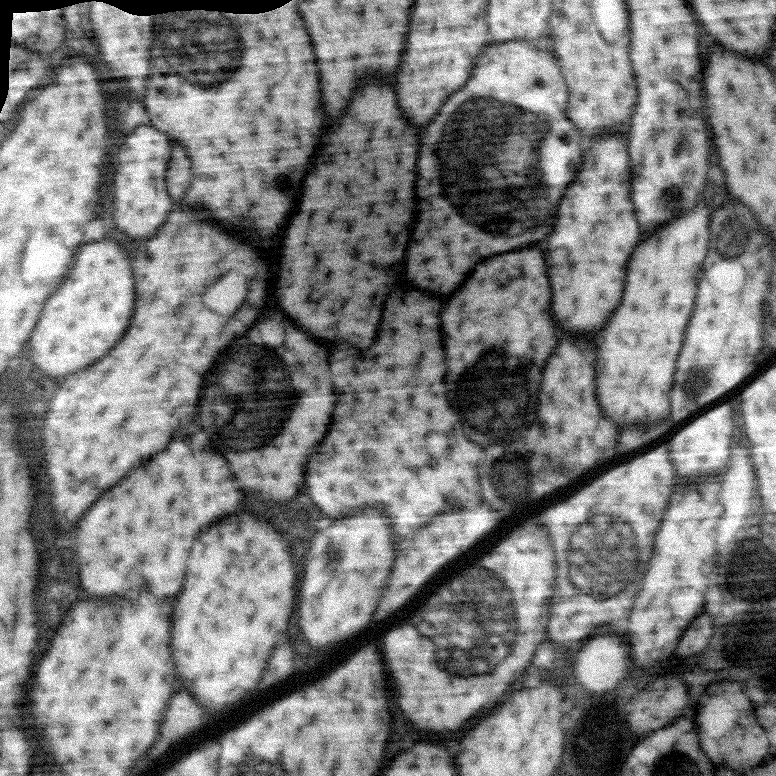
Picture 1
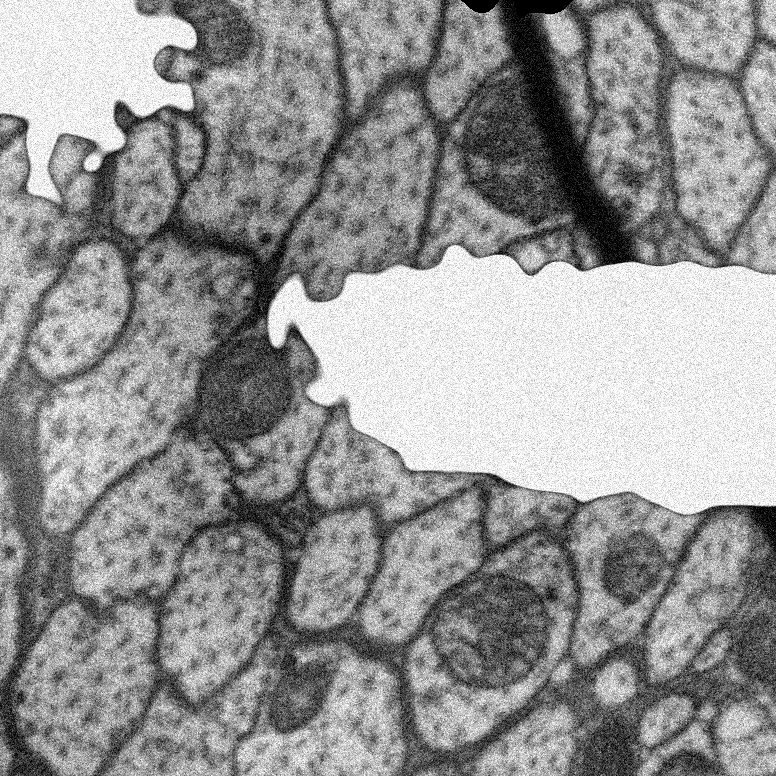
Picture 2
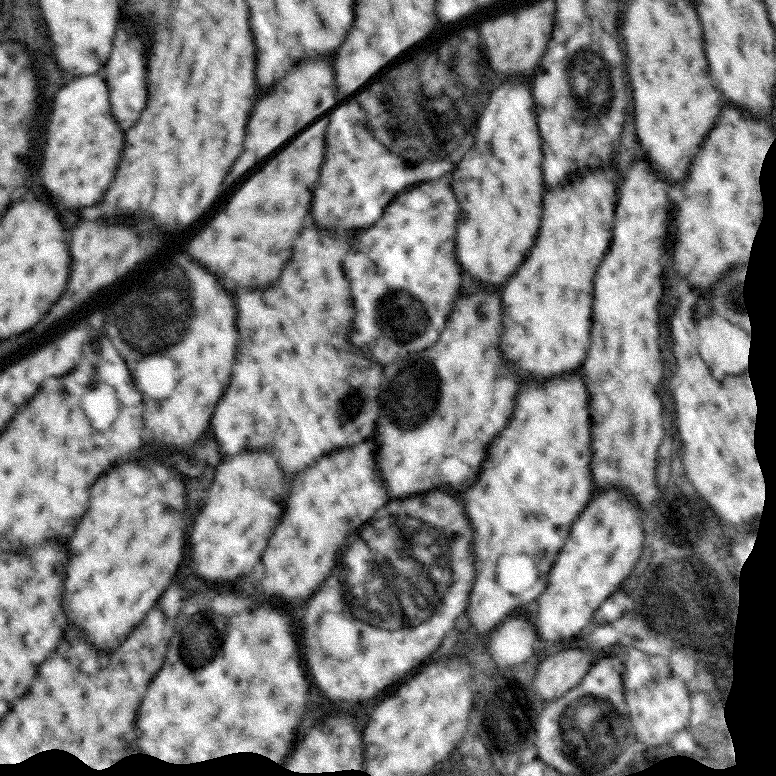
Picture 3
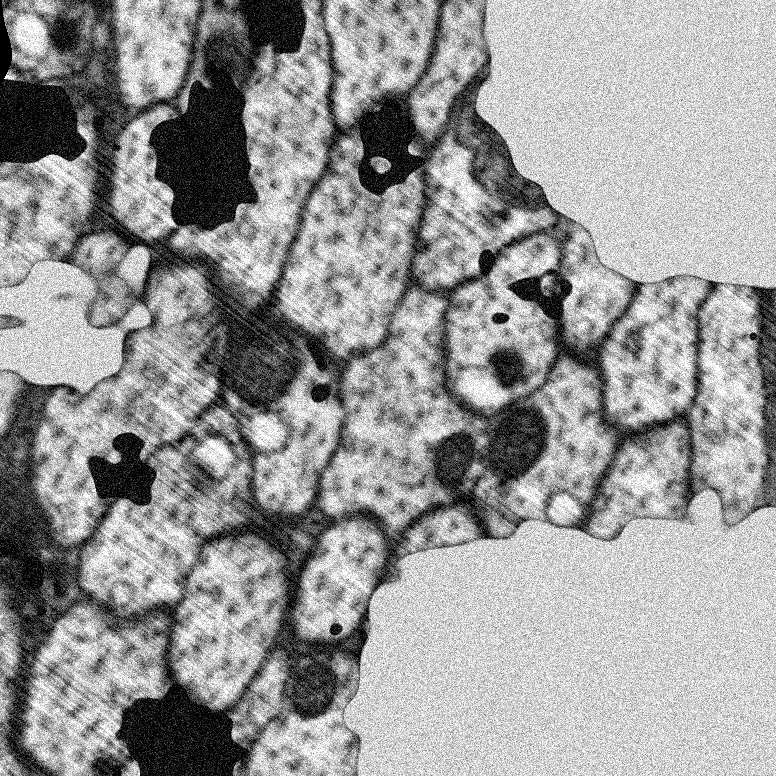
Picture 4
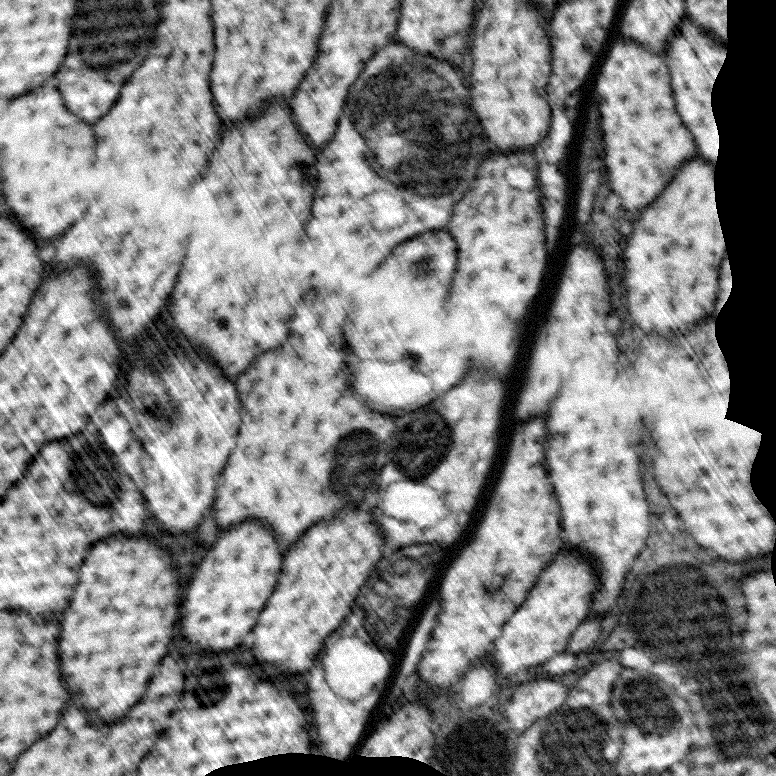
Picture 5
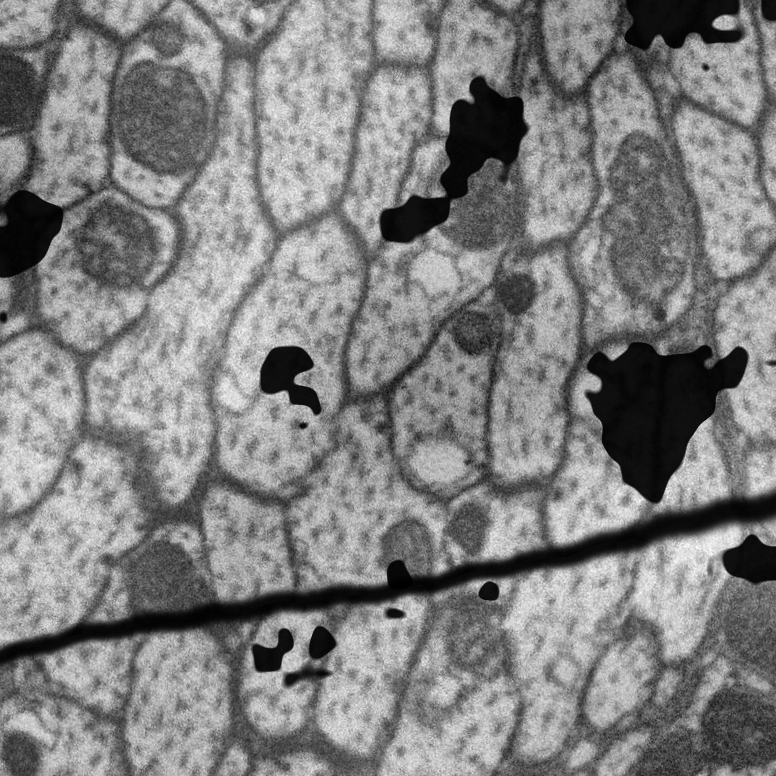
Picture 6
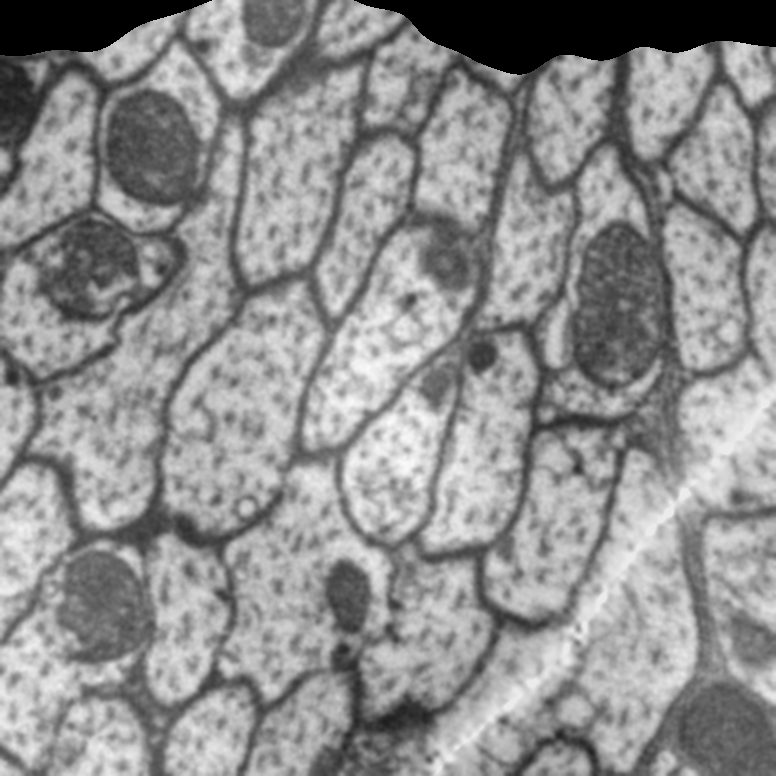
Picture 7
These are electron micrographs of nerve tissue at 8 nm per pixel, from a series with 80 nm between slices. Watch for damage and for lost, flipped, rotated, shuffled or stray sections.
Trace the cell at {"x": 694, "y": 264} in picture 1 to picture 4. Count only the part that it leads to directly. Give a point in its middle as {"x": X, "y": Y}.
{"x": 650, "y": 361}

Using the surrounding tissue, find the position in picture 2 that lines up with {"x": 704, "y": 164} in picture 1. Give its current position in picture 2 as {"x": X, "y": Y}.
{"x": 659, "y": 172}

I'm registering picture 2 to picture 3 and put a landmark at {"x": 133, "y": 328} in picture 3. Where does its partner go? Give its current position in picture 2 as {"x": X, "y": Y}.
{"x": 225, "y": 414}

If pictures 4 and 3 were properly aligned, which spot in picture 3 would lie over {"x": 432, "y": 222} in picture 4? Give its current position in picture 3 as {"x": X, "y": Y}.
{"x": 328, "y": 177}

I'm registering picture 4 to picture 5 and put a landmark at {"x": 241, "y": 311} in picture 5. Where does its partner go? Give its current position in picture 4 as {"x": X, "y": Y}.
{"x": 337, "y": 323}

